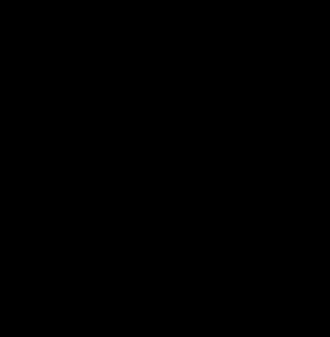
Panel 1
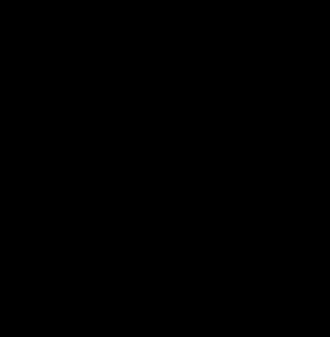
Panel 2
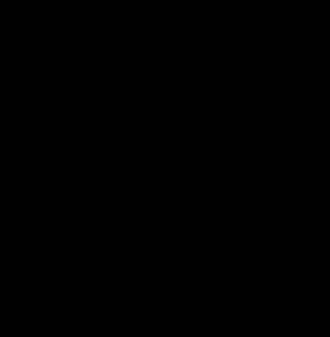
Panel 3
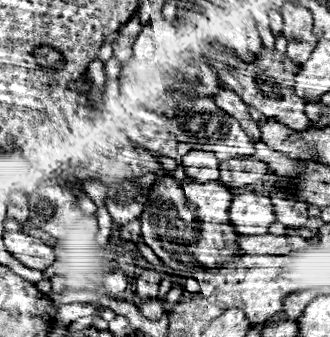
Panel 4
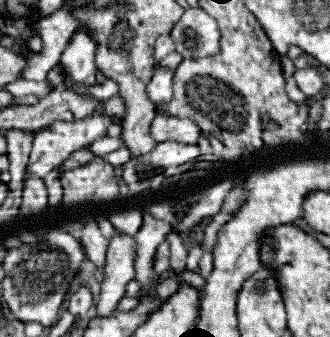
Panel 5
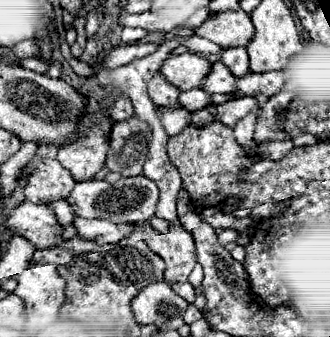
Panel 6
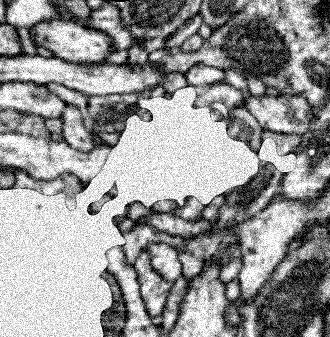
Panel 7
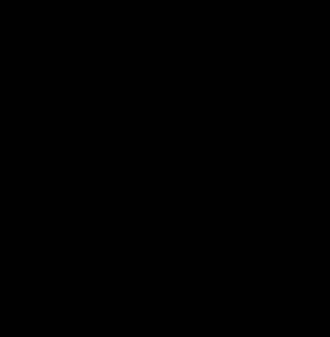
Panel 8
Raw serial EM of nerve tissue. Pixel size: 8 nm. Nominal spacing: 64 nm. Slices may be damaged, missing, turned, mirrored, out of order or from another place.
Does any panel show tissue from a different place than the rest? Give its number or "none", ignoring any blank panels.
none

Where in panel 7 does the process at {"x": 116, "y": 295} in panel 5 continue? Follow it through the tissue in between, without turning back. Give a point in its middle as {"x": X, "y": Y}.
{"x": 154, "y": 291}

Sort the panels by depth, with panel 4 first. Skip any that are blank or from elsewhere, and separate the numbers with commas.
4, 6, 5, 7

